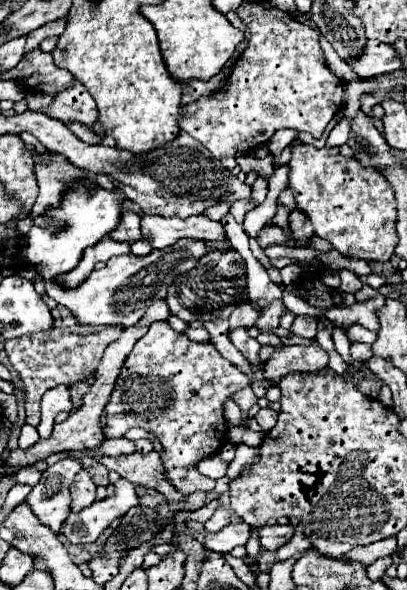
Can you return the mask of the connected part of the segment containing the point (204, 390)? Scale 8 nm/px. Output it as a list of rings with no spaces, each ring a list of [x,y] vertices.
[[[153,322],[149,332],[133,346],[133,352],[121,368],[121,374],[111,392],[111,400],[105,406],[107,424],[103,426],[103,434],[105,438],[119,438],[135,426],[155,434],[163,446],[163,466],[171,484],[185,496],[195,490],[209,492],[213,490],[215,480],[201,476],[193,466],[201,458],[217,452],[227,442],[223,402],[245,386],[249,386],[247,376],[229,360],[225,360],[211,342],[191,342],[185,334],[177,334],[167,322]]]

